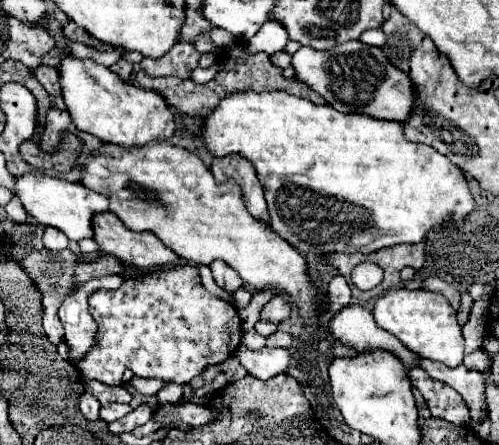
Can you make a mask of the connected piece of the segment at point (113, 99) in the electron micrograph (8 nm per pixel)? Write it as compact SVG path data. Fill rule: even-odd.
M66 55L60 59L58 77L62 87L62 99L78 131L90 133L104 143L116 143L126 149L144 145L148 141L166 141L174 133L174 117L156 91L146 91L124 83L114 71L92 61Z

